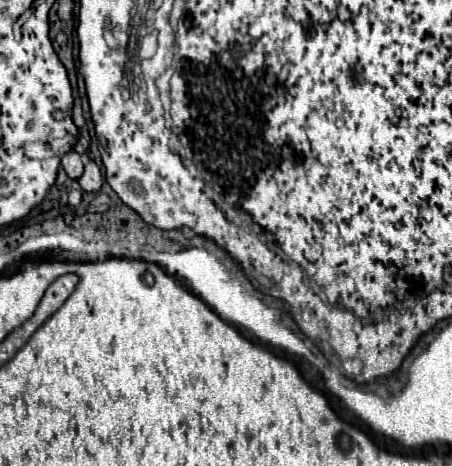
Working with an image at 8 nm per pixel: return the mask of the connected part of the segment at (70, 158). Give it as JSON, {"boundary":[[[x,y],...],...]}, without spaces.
{"boundary":[[[70,151],[62,157],[62,167],[64,171],[68,173],[70,179],[80,179],[82,171],[84,171],[84,163],[82,163],[82,157],[76,153],[76,151]]]}

